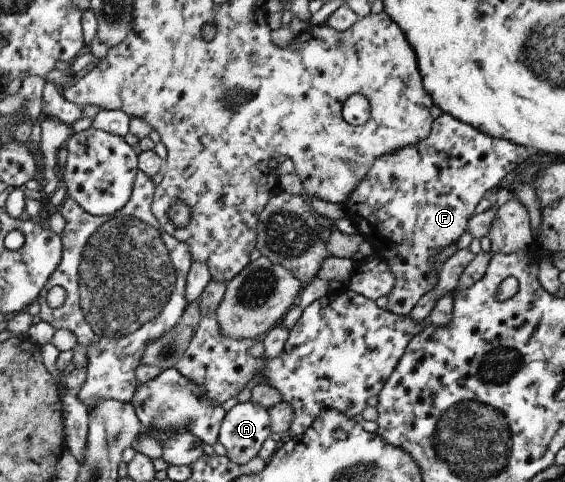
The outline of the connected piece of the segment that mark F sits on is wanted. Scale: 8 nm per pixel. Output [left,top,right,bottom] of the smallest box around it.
[343,112,528,317]

